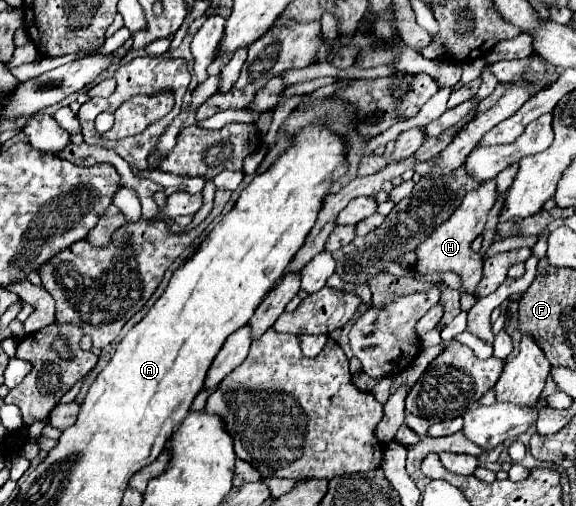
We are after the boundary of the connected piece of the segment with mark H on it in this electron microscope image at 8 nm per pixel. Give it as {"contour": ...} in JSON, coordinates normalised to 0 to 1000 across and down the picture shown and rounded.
{"contour":[[[845,356],[839,360],[832,372],[818,375],[800,407],[783,423],[780,435],[773,435],[738,478],[727,482],[727,514],[720,522],[720,538],[731,538],[731,542],[741,542],[741,538],[769,538],[769,534],[786,534],[800,545],[804,553],[804,569],[821,581],[825,565],[832,561],[835,553],[835,542],[839,542],[839,514],[832,510],[828,498],[818,494],[818,478],[839,458],[842,451],[842,439],[845,439],[845,423],[849,415],[856,411],[859,403],[859,391],[863,391],[863,379],[859,379],[859,356]]]}

